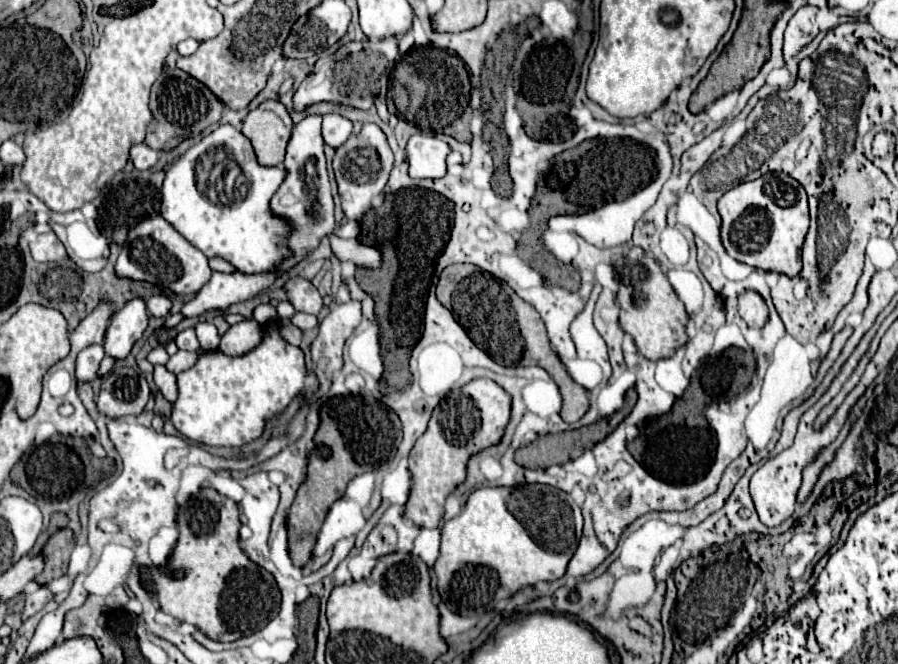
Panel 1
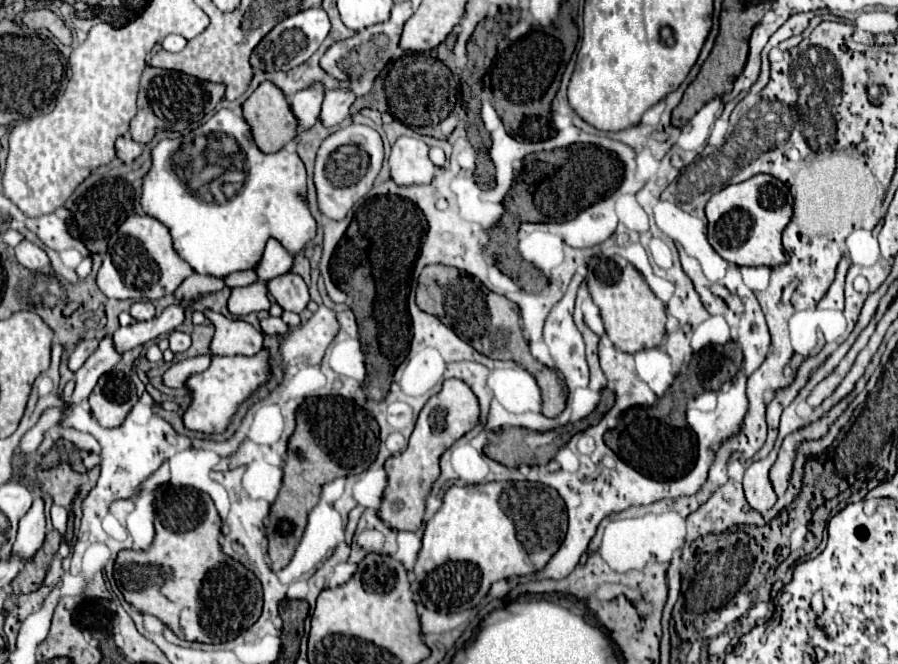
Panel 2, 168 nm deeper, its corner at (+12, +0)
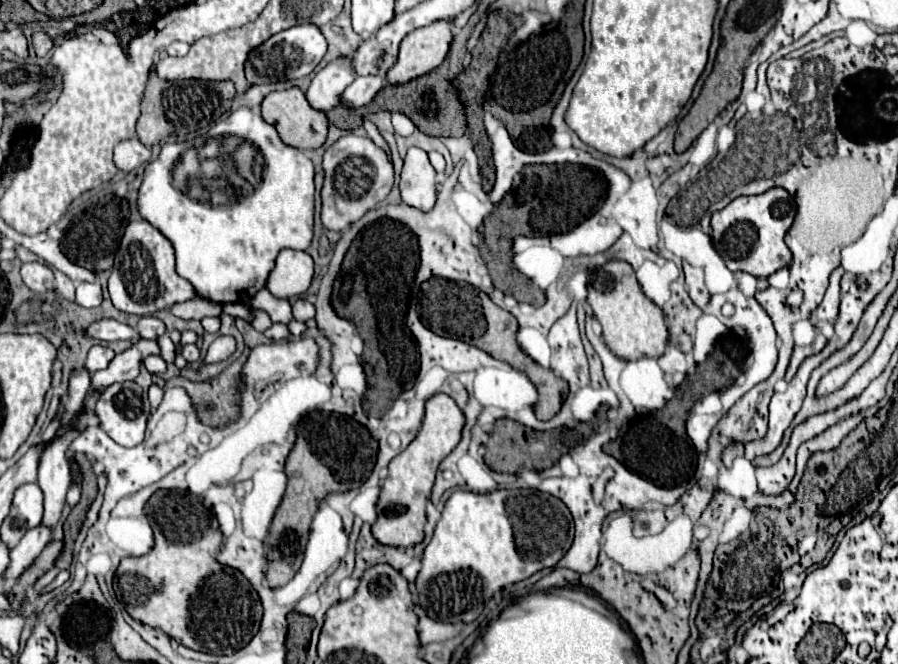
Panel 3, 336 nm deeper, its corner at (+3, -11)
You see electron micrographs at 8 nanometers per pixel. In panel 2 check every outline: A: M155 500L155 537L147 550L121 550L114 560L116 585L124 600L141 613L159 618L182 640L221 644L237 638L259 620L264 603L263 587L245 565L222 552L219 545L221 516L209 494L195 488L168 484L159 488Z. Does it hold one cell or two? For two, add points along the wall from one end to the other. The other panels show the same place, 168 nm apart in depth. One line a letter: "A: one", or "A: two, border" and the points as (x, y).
A: one

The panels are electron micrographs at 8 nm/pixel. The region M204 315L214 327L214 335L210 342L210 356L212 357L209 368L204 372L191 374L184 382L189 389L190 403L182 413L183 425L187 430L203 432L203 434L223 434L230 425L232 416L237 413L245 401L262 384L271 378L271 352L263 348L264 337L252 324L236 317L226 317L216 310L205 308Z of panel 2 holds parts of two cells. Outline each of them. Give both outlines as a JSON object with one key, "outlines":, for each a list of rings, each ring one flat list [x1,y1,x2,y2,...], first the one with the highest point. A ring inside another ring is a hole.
{"outlines":[[[205,308,204,315,214,327,210,356,253,356,263,348,264,337,252,324,236,317,226,317]],[[261,348,253,356,213,356,209,368,191,374,184,382,189,389,190,403,182,413,187,430,203,434,223,434,232,416,262,384,271,378,271,352]]]}

